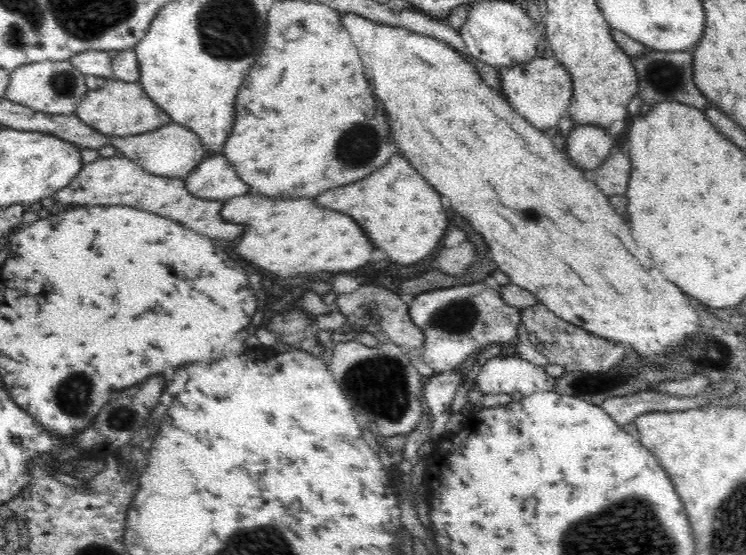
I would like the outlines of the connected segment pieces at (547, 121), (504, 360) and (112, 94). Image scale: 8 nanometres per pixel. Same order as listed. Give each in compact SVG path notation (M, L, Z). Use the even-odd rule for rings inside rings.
M551 53L522 65L502 68L499 72L502 77L502 96L529 125L546 132L555 129L558 122L568 115L573 98L572 75Z
M499 353L481 366L477 381L484 394L521 392L529 395L538 391L554 391L557 380L545 371L544 366L515 355Z
M108 79L107 86L88 91L76 107L75 115L86 126L106 136L136 136L156 131L172 123L170 116L150 99L138 81ZM116 80L116 82L110 82Z

